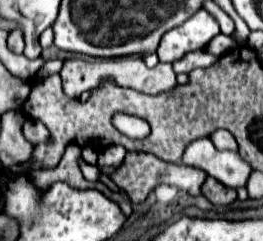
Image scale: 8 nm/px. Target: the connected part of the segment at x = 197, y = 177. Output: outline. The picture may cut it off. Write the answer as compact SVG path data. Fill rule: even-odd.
M126 153L126 159L116 169L116 173L112 175L112 181L128 193L132 203L142 203L148 197L148 193L154 191L158 185L172 185L172 187L186 191L190 195L200 195L206 177L208 175L204 171L196 169L196 167L166 163L166 161L162 161L162 159L158 159L156 155L150 155L150 153Z

